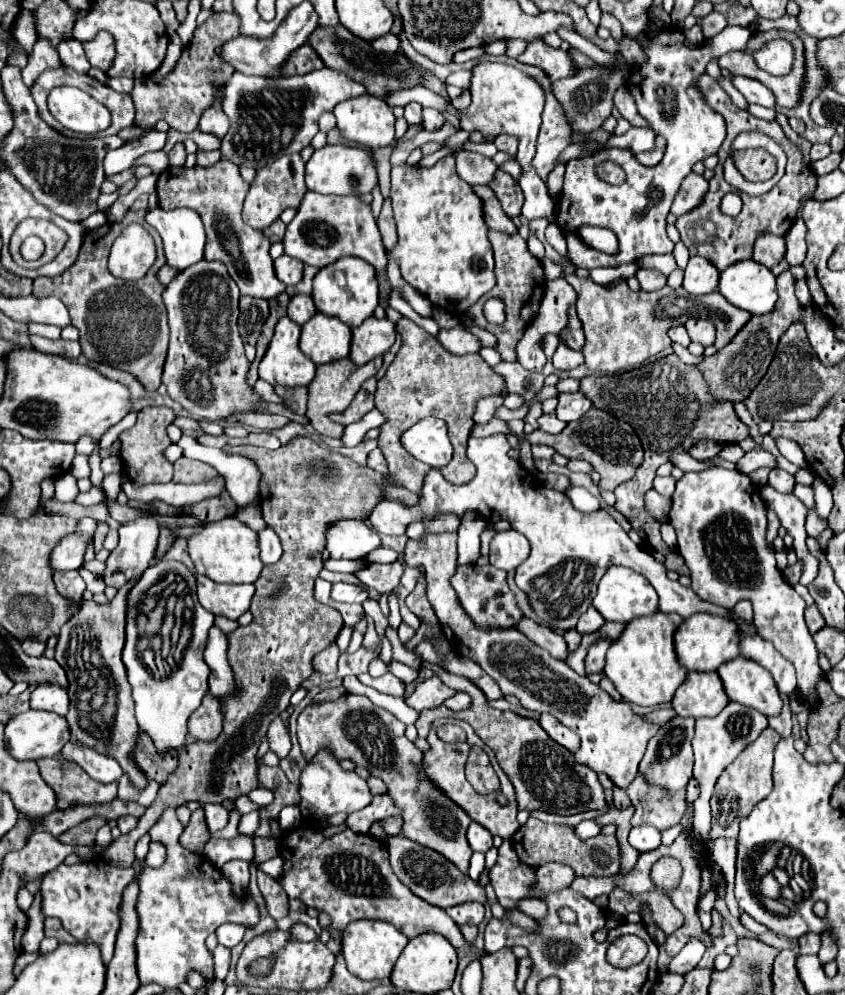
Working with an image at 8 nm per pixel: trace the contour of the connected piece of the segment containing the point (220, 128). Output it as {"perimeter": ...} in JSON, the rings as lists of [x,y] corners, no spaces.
{"perimeter":[[[217,92],[217,102],[215,106],[207,108],[199,120],[199,130],[203,132],[211,132],[215,136],[225,136],[225,132],[229,130],[229,120],[225,118],[225,112],[221,110],[221,100],[223,100],[223,92]]]}

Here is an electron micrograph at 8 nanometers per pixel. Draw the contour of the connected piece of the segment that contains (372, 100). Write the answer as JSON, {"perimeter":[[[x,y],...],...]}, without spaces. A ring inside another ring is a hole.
{"perimeter":[[[363,94],[337,104],[333,110],[341,136],[349,142],[383,148],[395,138],[395,116],[385,100]]]}

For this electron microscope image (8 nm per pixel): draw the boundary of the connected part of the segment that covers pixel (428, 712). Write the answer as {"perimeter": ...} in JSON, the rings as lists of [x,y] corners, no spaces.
{"perimeter":[[[433,664],[433,668],[444,684],[468,693],[472,703],[463,712],[452,712],[444,705],[423,710],[419,720],[415,722],[419,738],[427,738],[431,722],[437,718],[451,716],[451,718],[467,720],[473,726],[473,730],[477,732],[477,736],[495,752],[499,766],[505,770],[511,784],[515,786],[519,810],[523,810],[523,808],[539,810],[539,808],[551,804],[551,810],[545,810],[545,812],[577,814],[583,810],[601,810],[605,806],[605,794],[603,794],[603,786],[597,778],[597,772],[593,772],[585,764],[577,764],[573,760],[573,754],[567,748],[563,748],[561,744],[557,744],[555,740],[549,738],[549,734],[539,726],[539,720],[519,716],[511,710],[501,712],[501,710],[492,708],[488,705],[483,692],[470,680],[448,673],[435,664]]]}

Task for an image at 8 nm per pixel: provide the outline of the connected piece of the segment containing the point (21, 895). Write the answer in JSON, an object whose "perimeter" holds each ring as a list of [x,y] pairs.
{"perimeter":[[[21,884],[17,895],[17,904],[19,904],[19,908],[21,908],[23,912],[27,912],[27,910],[29,910],[29,906],[33,904],[33,899],[34,896],[26,889],[25,884]]]}

